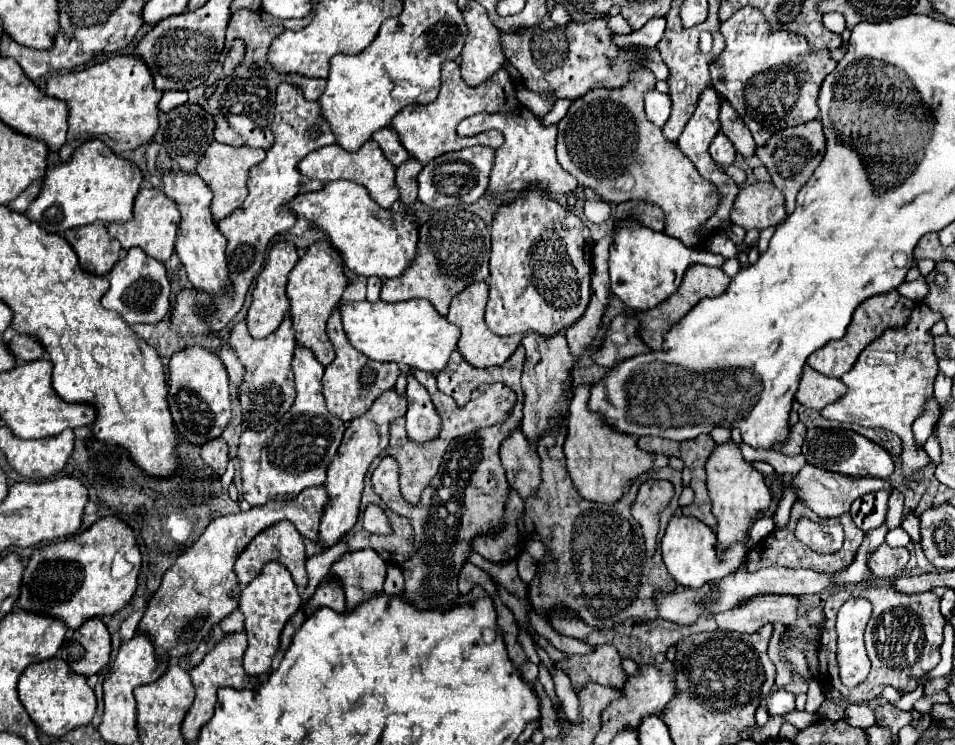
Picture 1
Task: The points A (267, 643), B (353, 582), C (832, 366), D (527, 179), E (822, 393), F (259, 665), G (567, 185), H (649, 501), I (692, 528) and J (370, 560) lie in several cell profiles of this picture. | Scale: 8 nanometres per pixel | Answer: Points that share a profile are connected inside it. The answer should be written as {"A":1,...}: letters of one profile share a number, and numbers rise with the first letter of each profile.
{"A":1,"B":2,"C":3,"D":4,"E":5,"F":1,"G":4,"H":6,"I":7,"J":2}

